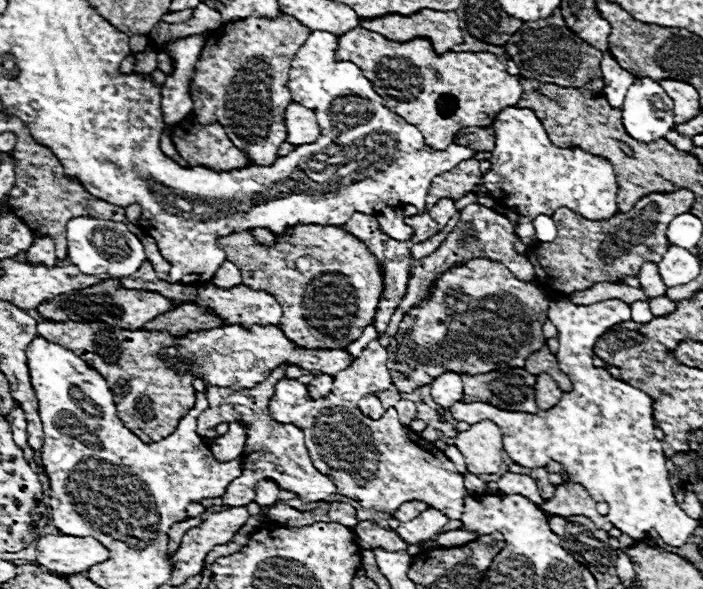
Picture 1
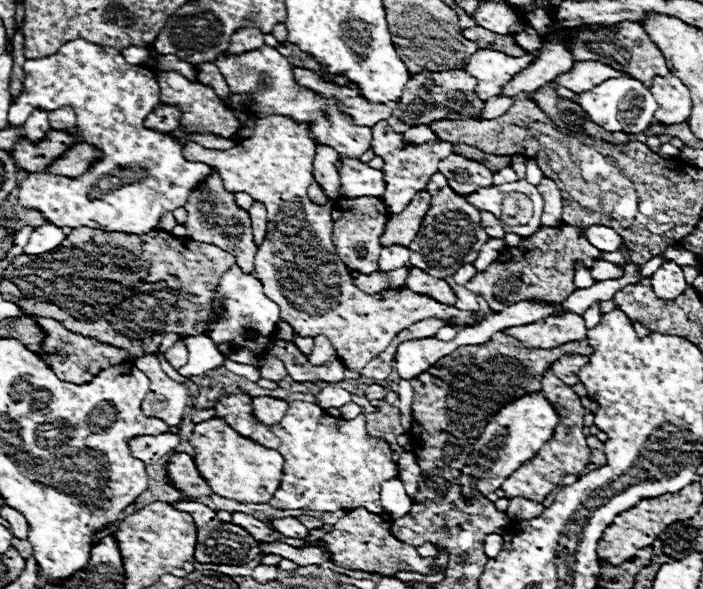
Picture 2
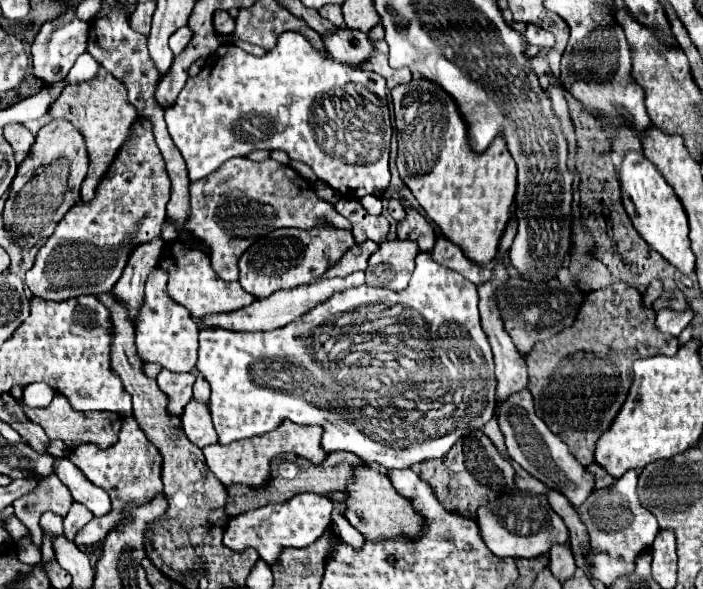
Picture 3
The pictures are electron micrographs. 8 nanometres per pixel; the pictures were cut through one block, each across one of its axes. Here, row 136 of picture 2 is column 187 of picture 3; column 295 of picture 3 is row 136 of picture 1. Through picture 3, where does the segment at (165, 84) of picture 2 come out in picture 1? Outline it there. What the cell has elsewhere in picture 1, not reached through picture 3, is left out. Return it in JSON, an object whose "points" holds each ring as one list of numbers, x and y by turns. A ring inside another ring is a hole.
{"points":[[190,114,188,118,184,118,184,122,176,124,170,132,172,136,172,142,178,150,178,154,190,164,190,166,204,166,204,168,210,168,214,172,230,172,230,170,242,170,250,164,248,156,238,150,226,136,224,132,224,126,220,126,218,122,212,122,212,124,200,124,196,120,194,114]]}

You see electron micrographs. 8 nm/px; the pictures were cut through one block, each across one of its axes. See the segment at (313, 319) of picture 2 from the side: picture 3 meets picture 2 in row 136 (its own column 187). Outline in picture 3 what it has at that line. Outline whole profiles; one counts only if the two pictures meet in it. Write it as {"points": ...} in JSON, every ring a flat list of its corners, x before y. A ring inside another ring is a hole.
{"points":[[172,240,164,244,164,252,160,254,158,266,168,272,168,296,172,296,176,304,184,306,194,318,240,310,254,300,254,296,248,294,238,282,220,280,210,266,210,258,198,248,186,248,182,240]]}

